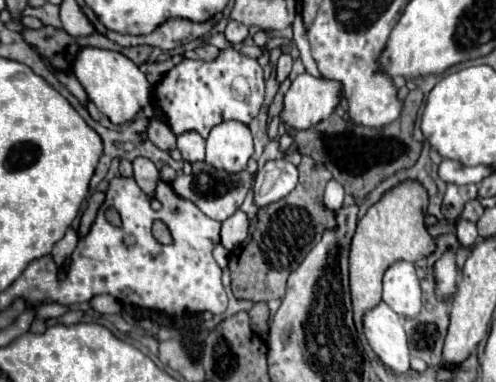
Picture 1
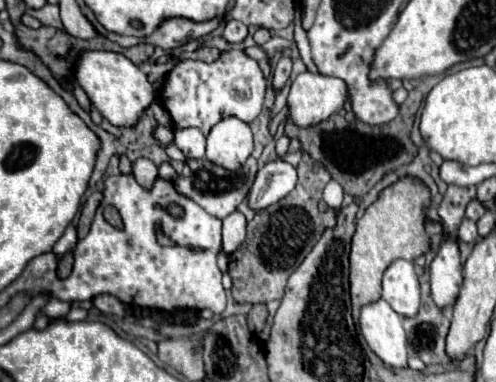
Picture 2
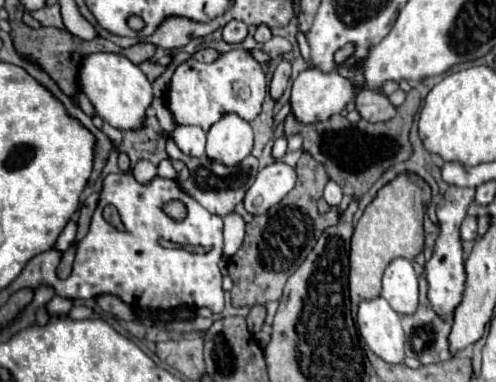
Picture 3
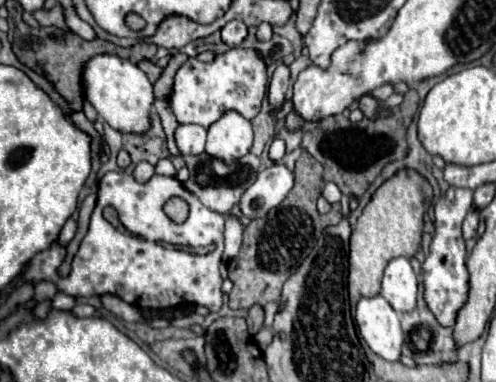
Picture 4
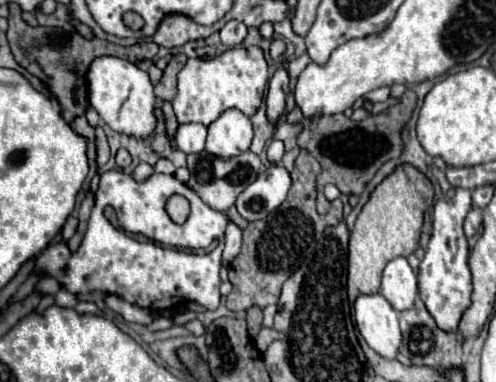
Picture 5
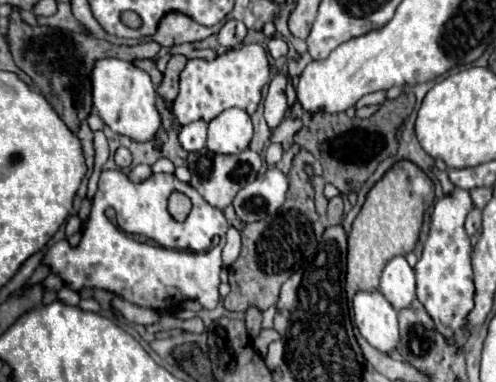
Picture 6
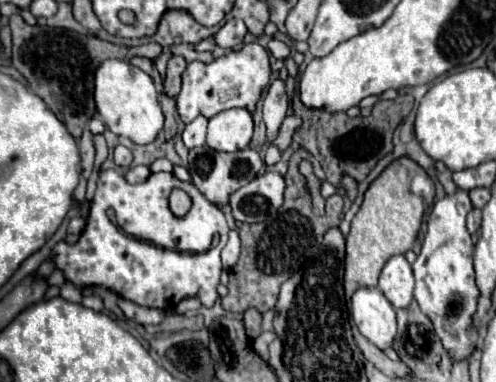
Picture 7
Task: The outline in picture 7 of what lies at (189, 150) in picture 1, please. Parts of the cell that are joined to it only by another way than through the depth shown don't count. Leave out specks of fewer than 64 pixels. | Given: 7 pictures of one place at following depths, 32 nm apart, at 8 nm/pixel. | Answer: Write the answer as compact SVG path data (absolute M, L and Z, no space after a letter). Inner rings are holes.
M198 116L190 124L186 124L186 128L182 132L182 142L188 150L200 148L206 144L206 124L208 124L208 120L204 120L204 116Z

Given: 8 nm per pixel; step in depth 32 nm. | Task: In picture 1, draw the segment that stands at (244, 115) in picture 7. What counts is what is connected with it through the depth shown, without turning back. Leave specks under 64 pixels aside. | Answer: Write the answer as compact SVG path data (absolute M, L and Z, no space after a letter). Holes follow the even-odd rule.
M234 120L212 128L206 140L206 162L228 174L244 172L252 154L254 146L248 126Z

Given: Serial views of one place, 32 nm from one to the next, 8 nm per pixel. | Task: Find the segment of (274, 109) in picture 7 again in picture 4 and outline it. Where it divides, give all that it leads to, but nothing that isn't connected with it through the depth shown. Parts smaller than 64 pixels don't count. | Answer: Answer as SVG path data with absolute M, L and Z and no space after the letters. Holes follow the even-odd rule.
M278 64L278 68L274 70L272 74L272 80L270 80L270 86L268 86L268 98L270 98L270 104L274 108L278 108L284 100L284 94L288 90L288 82L290 82L290 68L288 64Z

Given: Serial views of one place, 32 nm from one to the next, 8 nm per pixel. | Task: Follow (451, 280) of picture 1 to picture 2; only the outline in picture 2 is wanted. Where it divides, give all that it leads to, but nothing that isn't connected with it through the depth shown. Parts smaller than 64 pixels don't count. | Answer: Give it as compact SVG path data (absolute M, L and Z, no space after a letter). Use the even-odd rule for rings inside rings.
M446 240L438 256L430 264L430 286L434 302L440 308L452 306L456 302L460 282L462 282L462 266L460 266L458 244L454 240Z

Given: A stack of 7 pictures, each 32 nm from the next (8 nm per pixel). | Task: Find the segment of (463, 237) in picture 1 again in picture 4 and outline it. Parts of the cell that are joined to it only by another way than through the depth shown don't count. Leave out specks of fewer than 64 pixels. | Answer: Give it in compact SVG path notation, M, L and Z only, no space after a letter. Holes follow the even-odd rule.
M470 212L466 218L464 218L464 224L462 224L462 234L466 240L474 238L476 236L476 228L478 228L478 220L480 216L476 212Z

